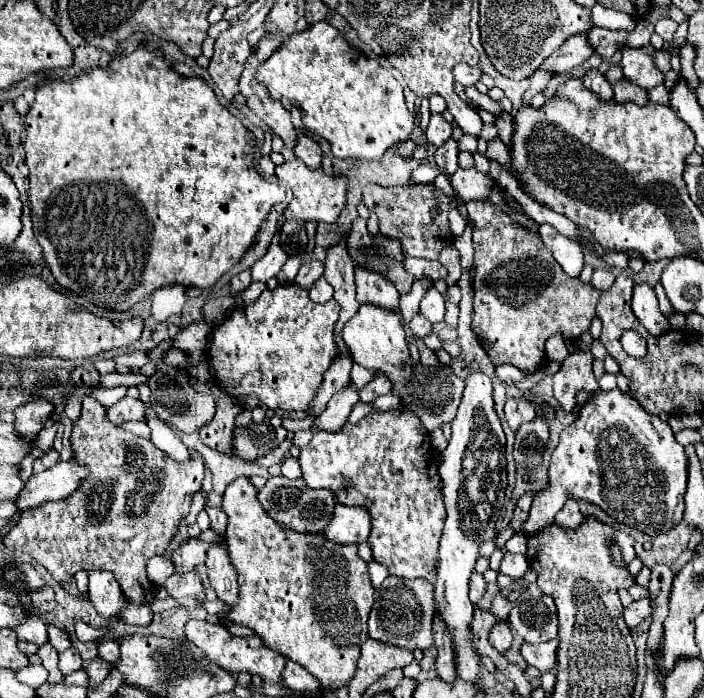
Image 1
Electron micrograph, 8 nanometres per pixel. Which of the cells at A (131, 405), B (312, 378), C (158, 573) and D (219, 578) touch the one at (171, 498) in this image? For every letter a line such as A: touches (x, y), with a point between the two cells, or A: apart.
A: touches (108, 419)
B: apart
C: touches (146, 575)
D: apart

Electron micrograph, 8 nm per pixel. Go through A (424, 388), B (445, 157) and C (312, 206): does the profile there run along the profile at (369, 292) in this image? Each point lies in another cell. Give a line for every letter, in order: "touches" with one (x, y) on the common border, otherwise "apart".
A: touches (379, 307)
B: apart
C: apart

